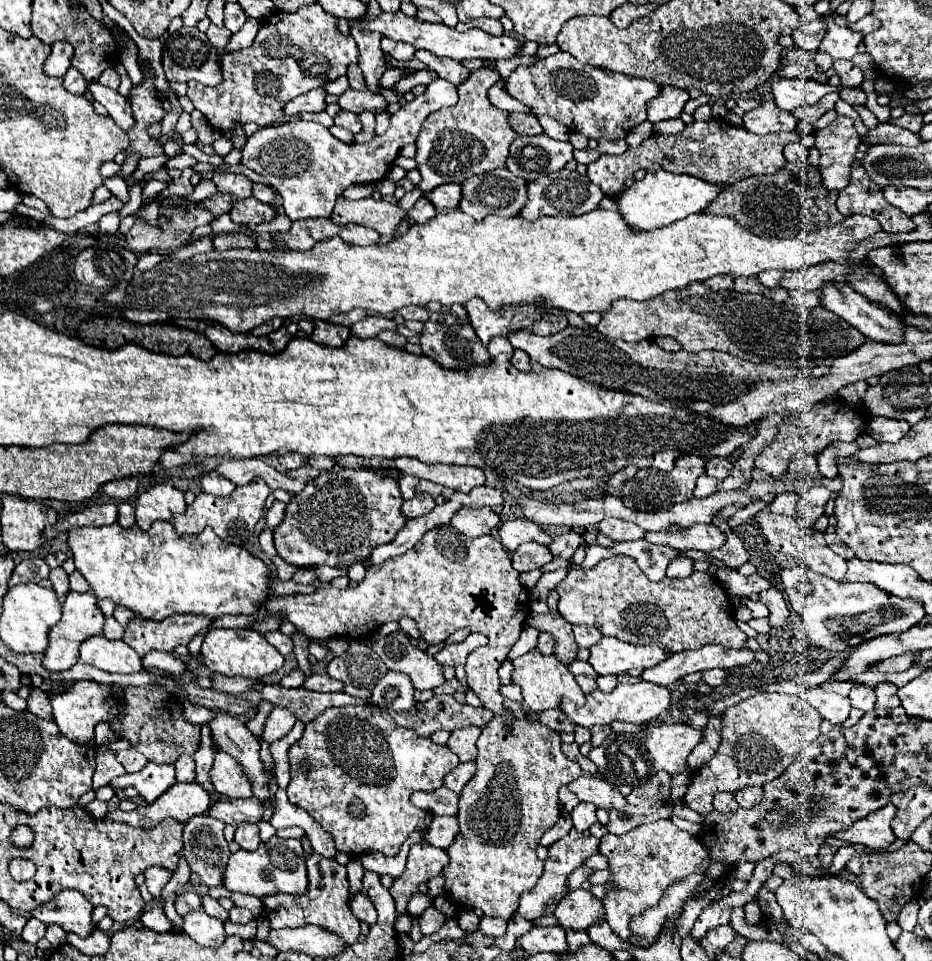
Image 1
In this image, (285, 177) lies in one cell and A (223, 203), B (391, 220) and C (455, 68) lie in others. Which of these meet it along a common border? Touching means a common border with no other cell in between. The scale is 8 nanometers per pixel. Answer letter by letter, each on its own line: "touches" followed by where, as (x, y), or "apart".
A: apart
B: touches (334, 204)
C: touches (448, 81)

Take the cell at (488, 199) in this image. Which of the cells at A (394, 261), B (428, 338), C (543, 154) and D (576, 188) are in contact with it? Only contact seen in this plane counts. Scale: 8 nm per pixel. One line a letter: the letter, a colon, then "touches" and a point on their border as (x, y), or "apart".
A: touches (486, 216)
B: apart
C: touches (516, 175)
D: touches (526, 200)

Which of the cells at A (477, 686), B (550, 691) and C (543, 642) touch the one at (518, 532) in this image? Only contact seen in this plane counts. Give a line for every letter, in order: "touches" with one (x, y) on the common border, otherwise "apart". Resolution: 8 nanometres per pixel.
A: touches (504, 548)
B: apart
C: apart

